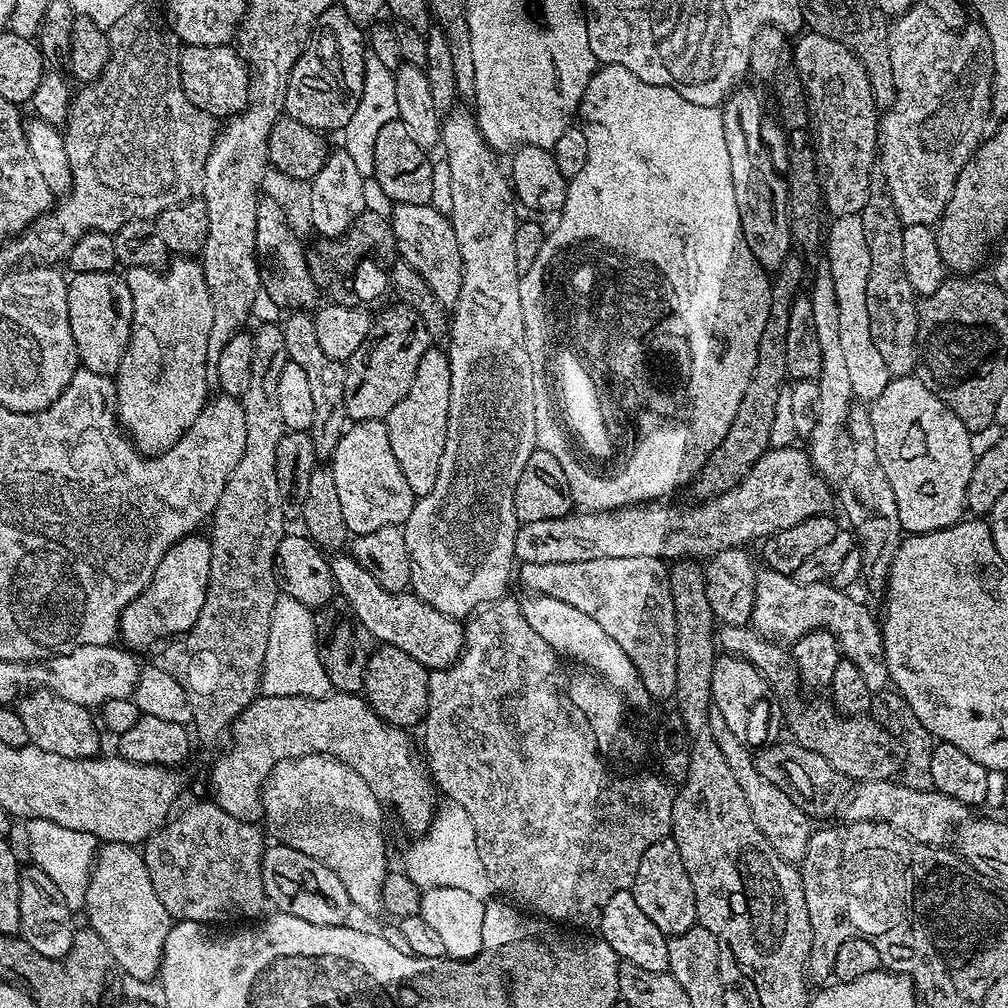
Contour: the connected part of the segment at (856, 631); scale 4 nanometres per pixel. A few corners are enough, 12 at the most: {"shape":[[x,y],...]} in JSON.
{"shape":[[756,574],[751,627],[832,632],[871,692],[890,681],[878,616],[835,583]]}

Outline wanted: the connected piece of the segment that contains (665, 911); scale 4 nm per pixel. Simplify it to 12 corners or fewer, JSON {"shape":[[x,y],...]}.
{"shape":[[672,839],[654,842],[630,890],[671,938],[697,927]]}

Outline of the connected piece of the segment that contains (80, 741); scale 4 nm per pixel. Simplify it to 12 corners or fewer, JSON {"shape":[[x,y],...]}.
{"shape":[[46,688],[14,707],[34,747],[101,755],[97,717]]}

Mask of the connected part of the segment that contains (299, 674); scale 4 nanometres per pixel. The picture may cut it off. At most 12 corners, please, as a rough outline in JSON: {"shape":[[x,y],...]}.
{"shape":[[281,595],[260,692],[317,700],[332,691],[313,609]]}

